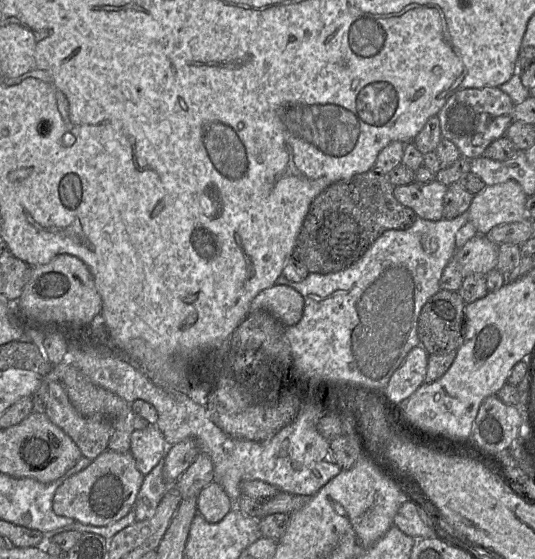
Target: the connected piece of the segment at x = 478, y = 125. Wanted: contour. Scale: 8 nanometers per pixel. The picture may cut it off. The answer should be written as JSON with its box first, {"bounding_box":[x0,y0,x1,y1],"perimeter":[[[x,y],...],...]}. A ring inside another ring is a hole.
{"bounding_box":[438,87,515,159],"perimeter":[[[499,87],[465,88],[453,93],[438,112],[442,138],[453,142],[461,156],[474,159],[482,156],[485,149],[505,135],[513,122],[515,104]]]}

